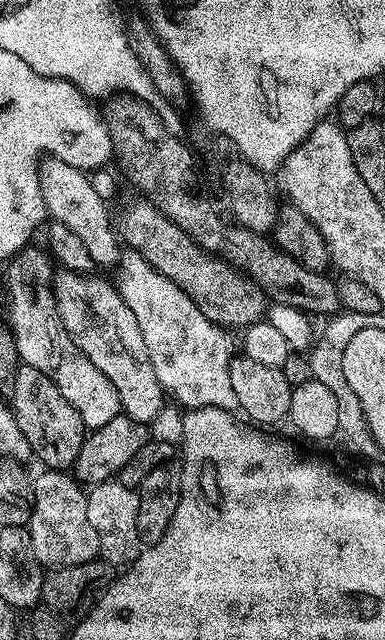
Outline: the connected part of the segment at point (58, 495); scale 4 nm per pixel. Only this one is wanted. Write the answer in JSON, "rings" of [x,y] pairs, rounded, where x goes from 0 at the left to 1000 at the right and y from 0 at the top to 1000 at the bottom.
{"rings":[[[119,733],[86,747],[88,791],[75,830],[88,870],[114,886],[205,883],[247,875],[260,864],[249,823],[229,813],[229,786],[216,759],[179,738]]]}

